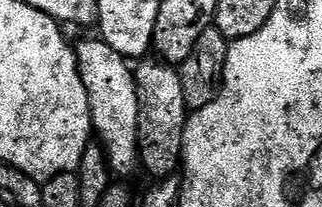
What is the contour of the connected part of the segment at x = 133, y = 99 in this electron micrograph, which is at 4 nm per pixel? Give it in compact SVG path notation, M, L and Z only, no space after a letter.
M99 37L87 39L75 47L75 60L79 62L81 81L89 93L91 126L98 142L107 153L107 165L112 176L127 177L139 171L138 119L139 89L135 83L135 72L129 60L114 52Z

